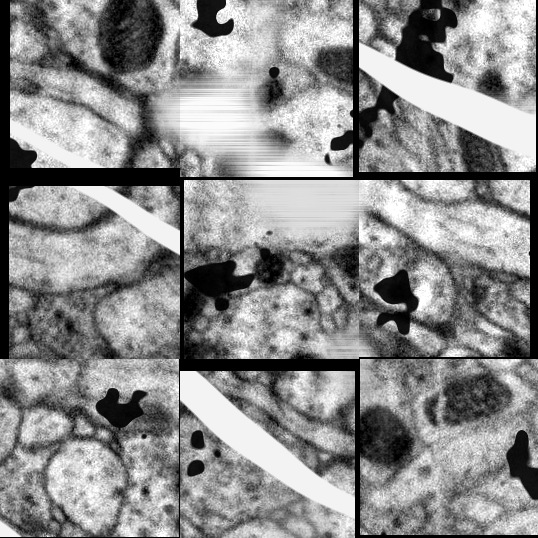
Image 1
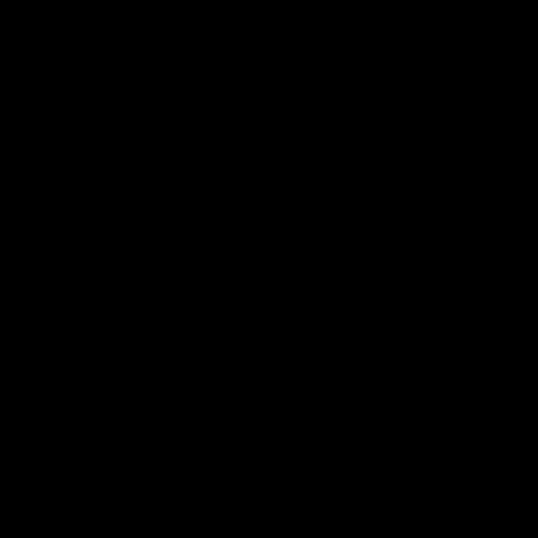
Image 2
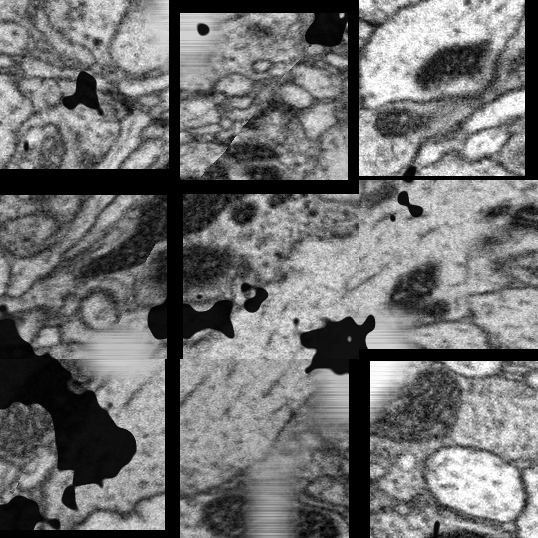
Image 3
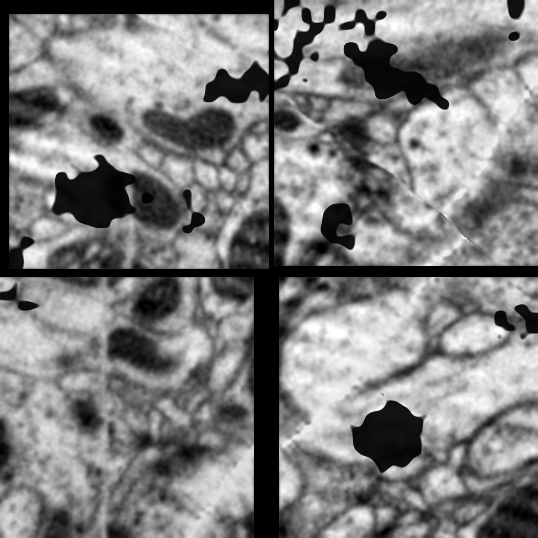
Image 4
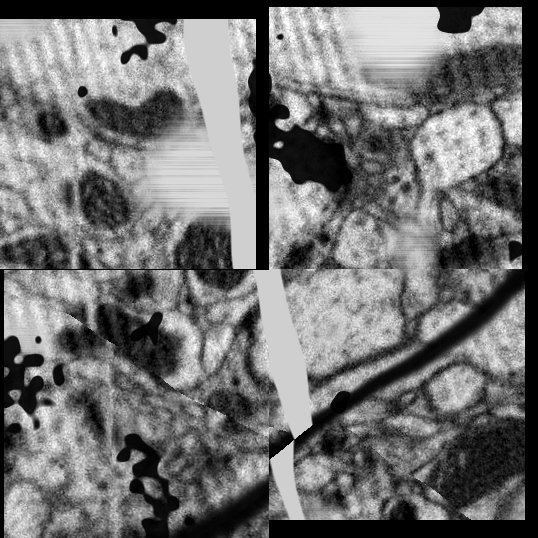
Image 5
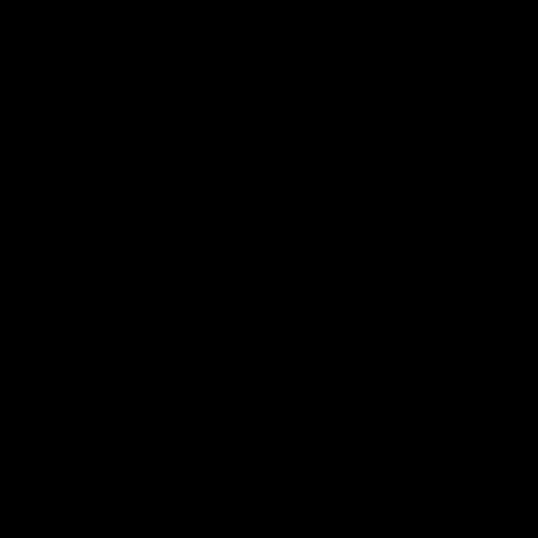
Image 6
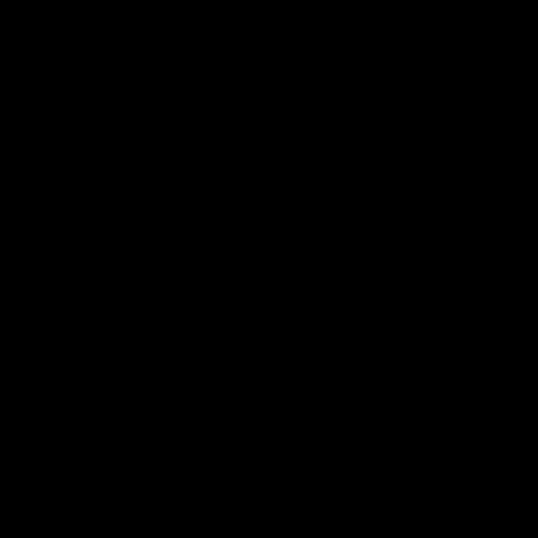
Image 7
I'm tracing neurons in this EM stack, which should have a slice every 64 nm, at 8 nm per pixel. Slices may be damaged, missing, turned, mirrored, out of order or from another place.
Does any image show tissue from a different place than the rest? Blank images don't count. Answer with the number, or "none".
3

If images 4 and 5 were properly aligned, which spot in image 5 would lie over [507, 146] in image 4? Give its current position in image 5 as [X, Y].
[509, 175]

